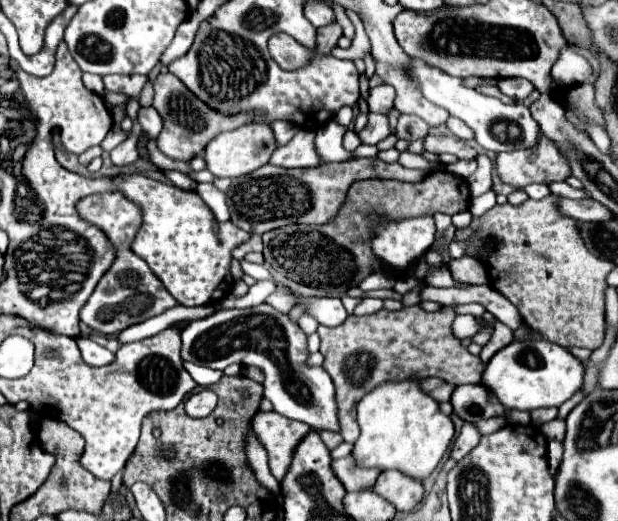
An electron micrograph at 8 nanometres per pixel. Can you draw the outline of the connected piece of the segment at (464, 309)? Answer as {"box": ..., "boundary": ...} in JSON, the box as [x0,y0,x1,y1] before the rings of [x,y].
{"box":[454,303,486,317],"boundary":[[[477,303],[459,305],[459,306],[456,306],[454,309],[457,315],[470,314],[475,317],[482,316],[484,312],[486,311],[486,309],[482,307],[482,305],[477,304]]]}

